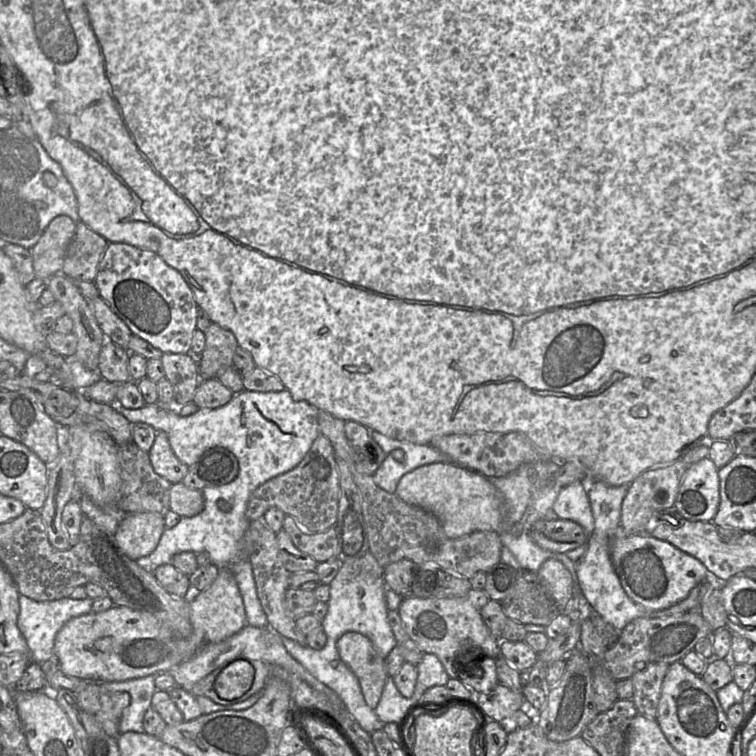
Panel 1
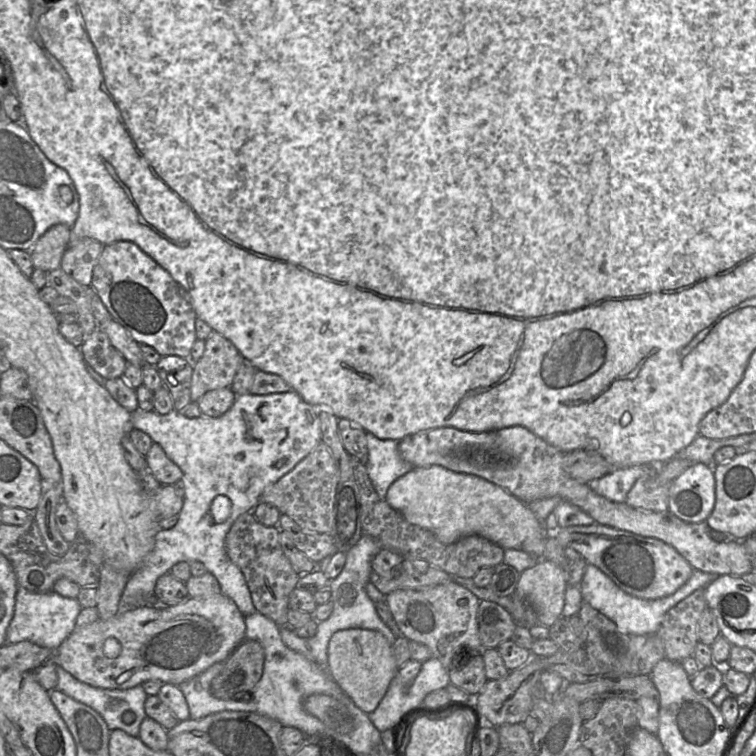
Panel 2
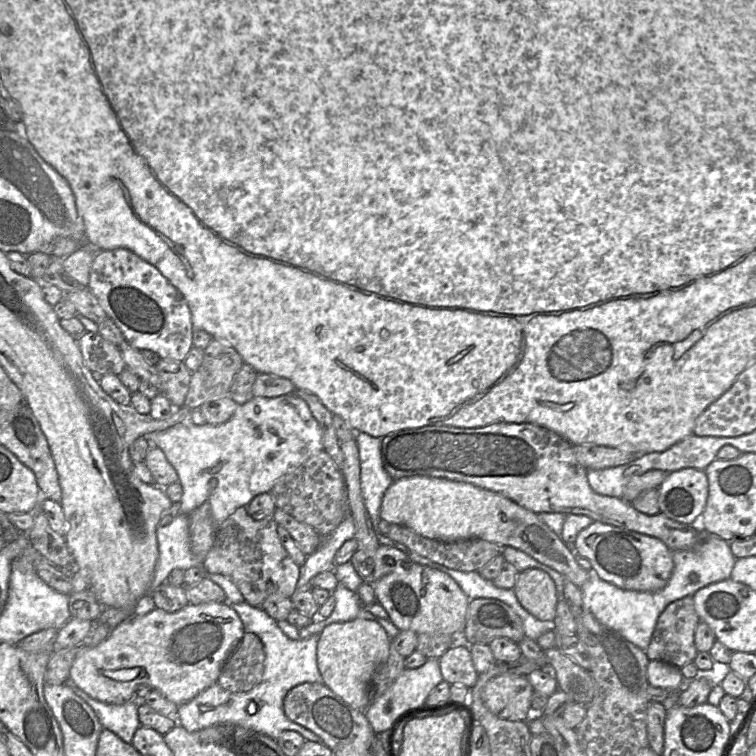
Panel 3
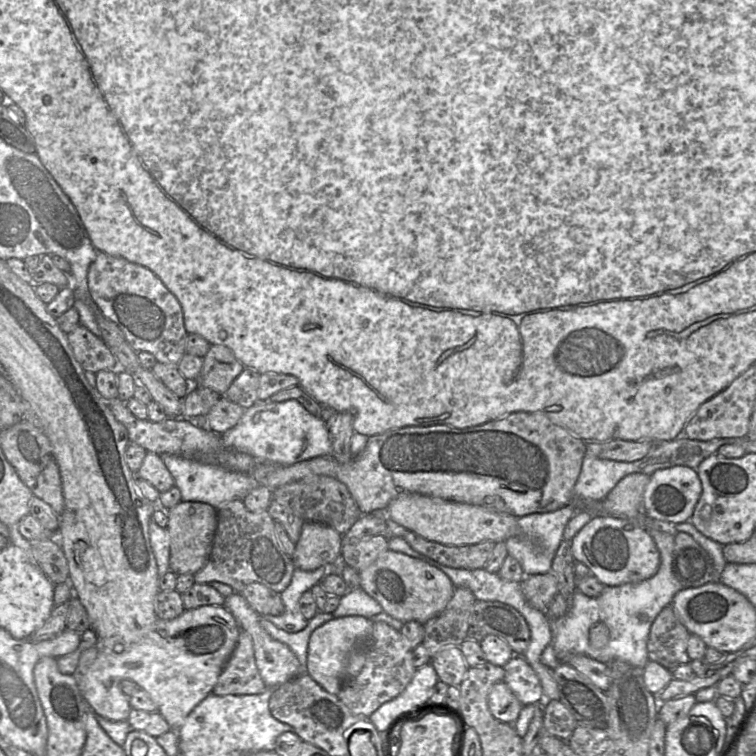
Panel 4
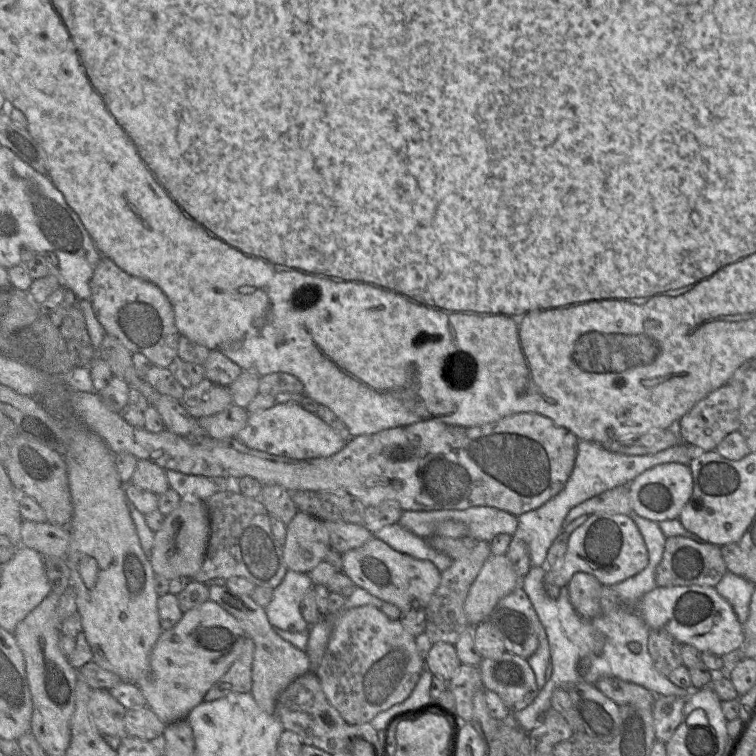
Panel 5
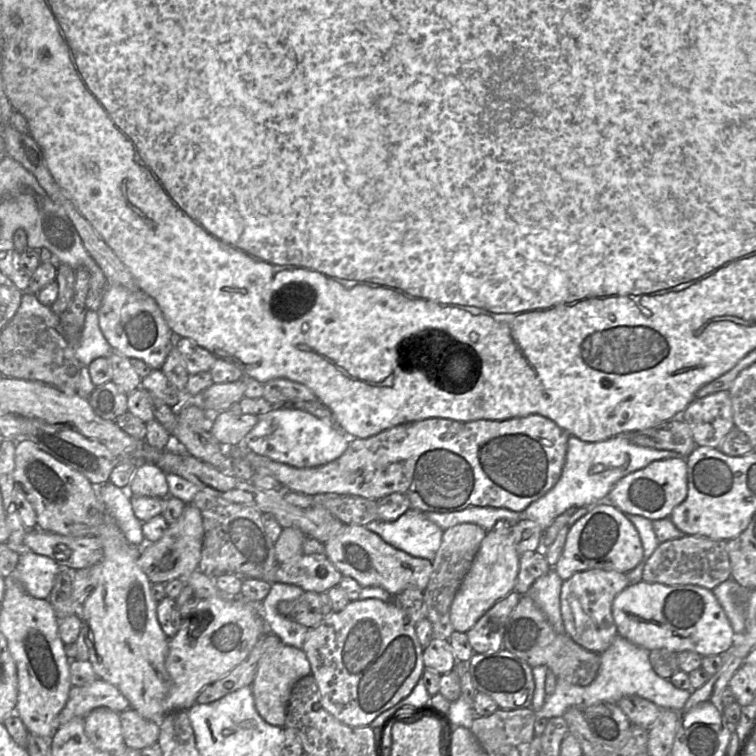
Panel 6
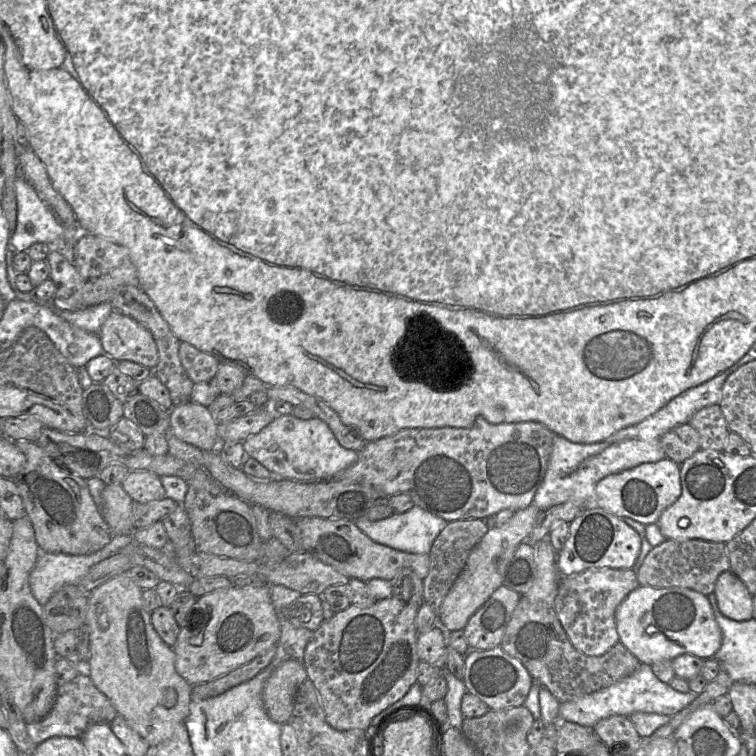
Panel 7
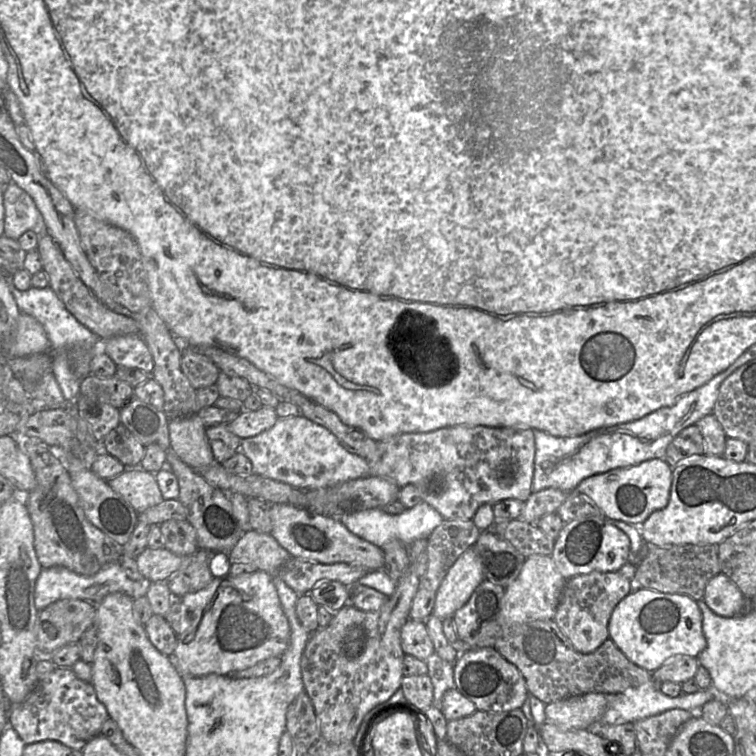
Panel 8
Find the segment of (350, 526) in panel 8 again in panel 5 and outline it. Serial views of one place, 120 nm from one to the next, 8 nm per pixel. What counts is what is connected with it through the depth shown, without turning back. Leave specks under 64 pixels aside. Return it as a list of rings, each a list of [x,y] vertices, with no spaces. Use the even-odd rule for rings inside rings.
[[[398,523],[383,527],[374,533],[374,536],[400,553],[415,559],[431,561],[441,573],[452,564],[453,559],[434,550],[427,543],[426,538],[415,535]]]

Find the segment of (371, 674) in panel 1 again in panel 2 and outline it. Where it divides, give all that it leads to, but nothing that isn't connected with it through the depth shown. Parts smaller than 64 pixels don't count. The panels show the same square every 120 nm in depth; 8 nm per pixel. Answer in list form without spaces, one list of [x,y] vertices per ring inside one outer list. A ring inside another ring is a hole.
[[[361,628],[339,630],[329,641],[329,675],[354,704],[367,714],[377,708],[391,680],[398,674],[398,669],[392,645],[378,631]]]

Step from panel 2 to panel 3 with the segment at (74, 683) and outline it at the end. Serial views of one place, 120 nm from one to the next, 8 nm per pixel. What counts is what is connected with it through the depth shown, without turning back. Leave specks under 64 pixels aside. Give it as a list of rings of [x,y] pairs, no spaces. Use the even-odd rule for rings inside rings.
[[[71,682],[67,684],[71,685],[75,691],[75,693],[81,697],[87,704],[94,710],[95,714],[97,715],[101,725],[104,729],[108,729],[115,734],[117,734],[124,742],[131,744],[133,736],[136,730],[141,726],[138,717],[138,706],[139,702],[137,700],[129,701],[125,704],[107,704],[101,701],[98,701],[92,697],[90,697],[87,693],[83,690],[79,689],[78,687],[74,686]]]

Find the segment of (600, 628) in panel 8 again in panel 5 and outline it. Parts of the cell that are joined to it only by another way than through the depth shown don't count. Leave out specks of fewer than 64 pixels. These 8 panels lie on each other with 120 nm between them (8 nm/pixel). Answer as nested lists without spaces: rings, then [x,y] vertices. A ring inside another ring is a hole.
[[[577,572],[570,579],[567,588],[569,600],[575,611],[585,619],[603,614],[600,605],[601,582],[593,575]]]

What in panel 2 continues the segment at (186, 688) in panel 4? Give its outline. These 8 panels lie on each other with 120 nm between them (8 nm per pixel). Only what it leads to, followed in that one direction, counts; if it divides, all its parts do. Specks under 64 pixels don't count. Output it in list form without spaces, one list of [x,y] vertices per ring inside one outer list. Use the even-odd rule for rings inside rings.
[[[222,593],[209,598],[191,598],[176,606],[153,606],[121,610],[109,619],[98,619],[85,627],[76,628],[53,653],[59,666],[77,680],[97,688],[130,689],[149,680],[180,685],[199,675],[211,665],[225,661],[246,639],[245,616],[233,600]]]

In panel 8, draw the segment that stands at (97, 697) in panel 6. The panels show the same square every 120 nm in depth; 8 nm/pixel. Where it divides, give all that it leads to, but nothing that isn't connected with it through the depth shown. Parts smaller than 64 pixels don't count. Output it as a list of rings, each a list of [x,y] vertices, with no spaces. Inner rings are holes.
[[[56,667],[52,672],[39,677],[34,690],[19,704],[8,707],[8,725],[28,745],[45,740],[57,741],[69,748],[81,751],[85,744],[99,734],[103,723],[109,718],[105,706],[97,699],[90,682],[78,679],[71,668]]]

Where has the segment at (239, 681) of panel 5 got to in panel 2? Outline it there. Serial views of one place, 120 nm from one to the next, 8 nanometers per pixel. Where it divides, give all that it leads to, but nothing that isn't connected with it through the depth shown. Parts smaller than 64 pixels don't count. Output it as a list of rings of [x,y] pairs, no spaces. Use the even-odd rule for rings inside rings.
[[[245,639],[225,660],[222,671],[211,681],[210,692],[218,699],[233,699],[235,694],[250,692],[260,681],[264,670],[265,653],[258,641]]]

